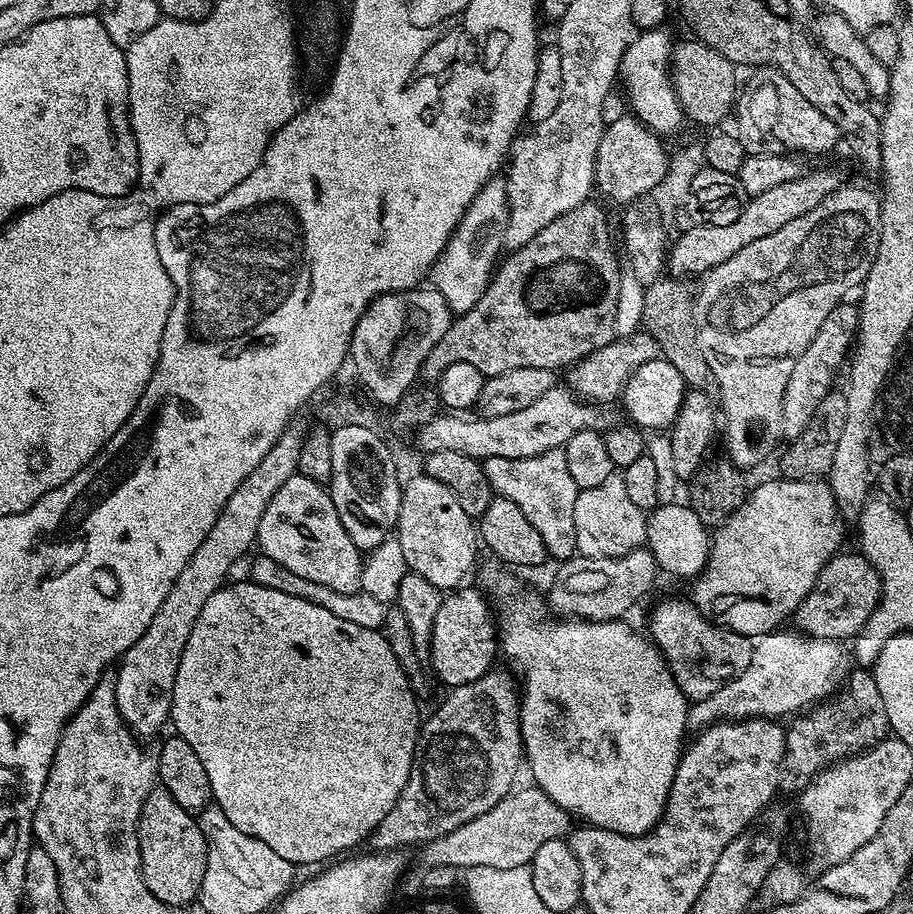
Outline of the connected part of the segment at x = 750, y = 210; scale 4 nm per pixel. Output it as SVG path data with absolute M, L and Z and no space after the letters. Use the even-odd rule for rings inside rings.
M816 168L813 172L805 171L790 182L782 182L763 194L751 197L745 202L742 214L738 214L738 218L734 218L734 222L726 226L691 226L692 228L686 229L676 241L671 241L667 249L667 271L676 278L693 278L692 276L706 274L711 268L722 266L726 258L734 258L734 254L738 254L738 250L743 250L745 246L750 246L750 242L758 242L758 238L767 238L770 234L782 230L786 222L794 222L794 218L810 214L814 206L822 203L832 192L837 192L841 186L842 180L834 169Z

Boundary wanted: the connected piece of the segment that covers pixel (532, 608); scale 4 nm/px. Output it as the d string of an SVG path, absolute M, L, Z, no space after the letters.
M495 566L496 568L488 568L484 573L481 574L479 583L482 585L483 591L485 593L491 594L493 592L494 595L497 596L498 599L501 600L502 604L500 606L501 612L498 612L498 628L499 628L499 636L498 636L498 648L501 653L504 652L506 655L512 659L512 664L514 667L520 669L520 676L524 679L524 688L522 684L522 691L518 696L518 703L520 706L520 737L522 738L522 742L524 743L524 754L526 757L526 764L532 767L532 776L534 779L535 787L541 788L544 793L547 794L549 798L551 798L554 802L558 802L558 806L562 806L567 809L570 814L581 816L581 821L587 822L593 828L605 828L606 830L610 830L611 832L617 832L618 834L622 834L623 836L645 836L647 832L651 832L653 828L656 827L658 821L662 819L664 816L664 807L666 806L666 802L668 801L668 795L670 794L670 786L674 782L674 774L676 773L676 767L680 764L680 757L682 755L682 749L685 747L686 739L684 740L684 732L687 733L689 731L688 726L688 710L690 707L690 701L687 696L682 694L682 690L678 686L678 682L674 678L674 674L668 668L668 663L664 660L664 655L660 653L659 648L656 647L655 644L652 643L651 639L647 635L639 636L638 633L635 632L634 629L631 628L630 625L624 624L623 619L619 620L570 620L567 618L551 618L552 620L540 620L544 616L544 612L546 613L546 604L543 599L540 600L535 596L532 592L520 592L520 588L516 585L516 580L512 576L507 576L505 569L500 566Z

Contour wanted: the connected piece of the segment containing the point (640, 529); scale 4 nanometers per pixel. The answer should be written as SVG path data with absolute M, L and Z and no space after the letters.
M614 474L602 486L580 489L574 502L574 534L576 551L590 558L618 559L631 551L645 547L646 512L629 499L622 475Z

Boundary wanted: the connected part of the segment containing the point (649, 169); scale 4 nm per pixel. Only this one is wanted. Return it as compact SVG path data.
M631 114L624 115L618 122L605 124L596 155L595 187L598 192L619 206L647 197L667 174L670 152L664 149L664 144L661 137Z

